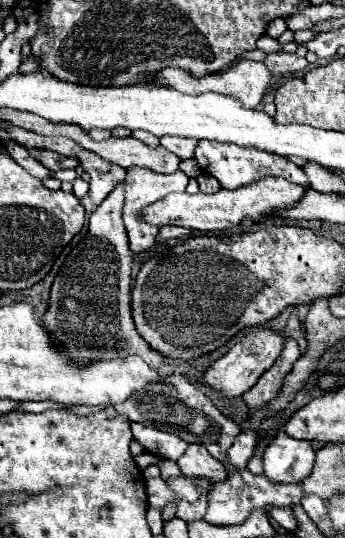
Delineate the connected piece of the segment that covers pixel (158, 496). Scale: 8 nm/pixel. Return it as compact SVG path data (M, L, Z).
M161 477L149 479L145 483L147 487L147 499L149 505L163 509L167 503L179 503L181 499L187 501L197 501L201 491L209 491L211 489L211 481L209 479L191 479L191 477L175 477L171 481L163 481Z

